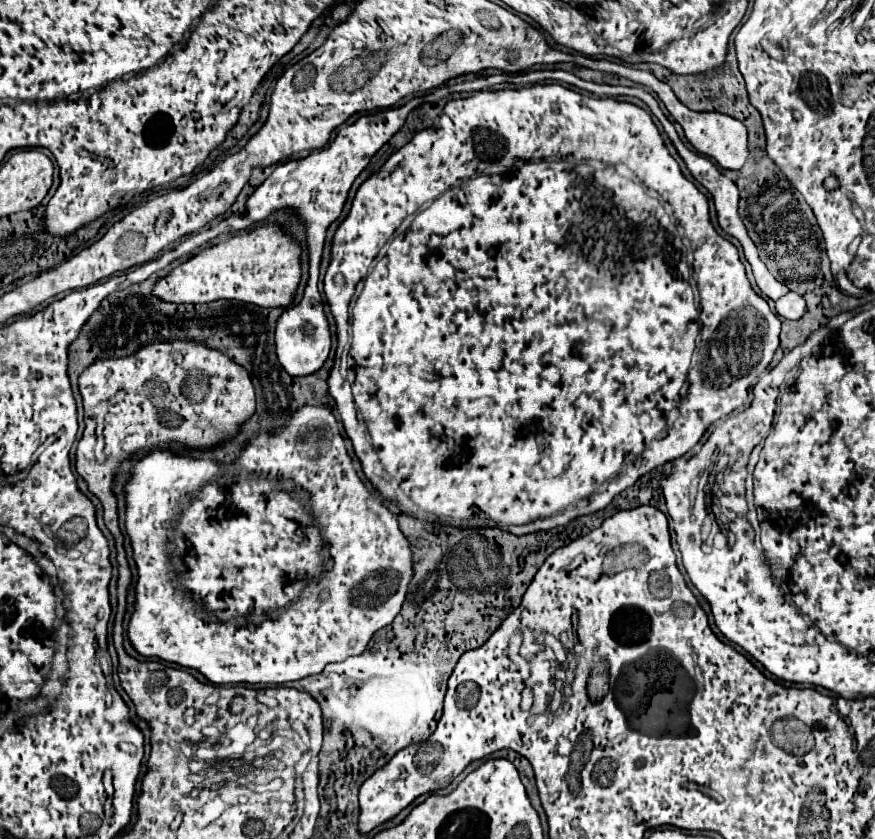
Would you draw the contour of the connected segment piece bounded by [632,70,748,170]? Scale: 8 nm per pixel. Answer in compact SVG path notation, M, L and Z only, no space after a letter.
M640 70L640 74L636 76L636 72L632 72L636 82L640 82L642 86L650 88L660 100L662 104L666 106L666 110L676 118L676 122L684 128L684 134L688 138L688 142L694 146L694 150L702 156L708 156L712 158L720 168L724 170L738 170L744 166L746 158L748 158L748 142L746 142L746 126L740 122L740 120L734 120L732 116L726 116L726 114L720 114L720 112L694 112L690 108L686 108L672 92L672 88L658 80L654 74L650 72L644 72Z

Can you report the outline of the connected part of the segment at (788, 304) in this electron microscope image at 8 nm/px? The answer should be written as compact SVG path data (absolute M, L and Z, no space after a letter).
M788 292L776 300L776 314L786 320L800 320L800 304L802 304L802 316L804 316L804 312L806 312L804 298L796 292Z

